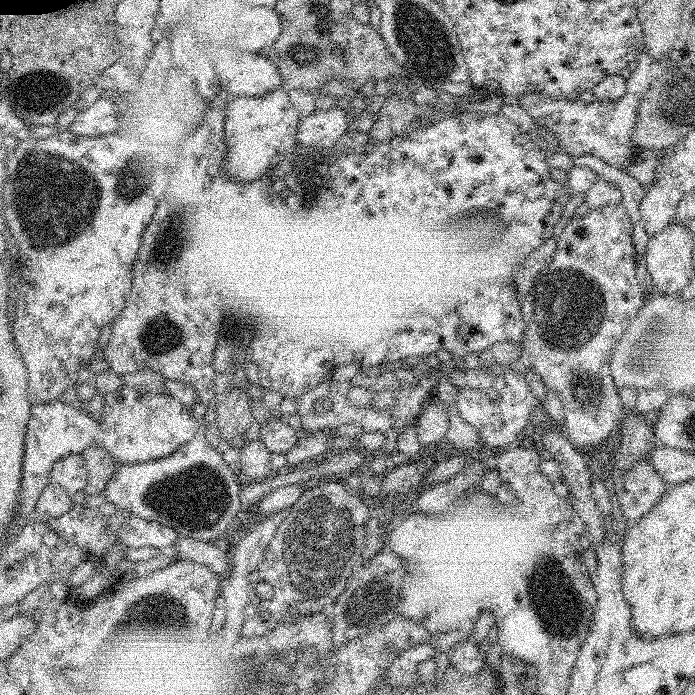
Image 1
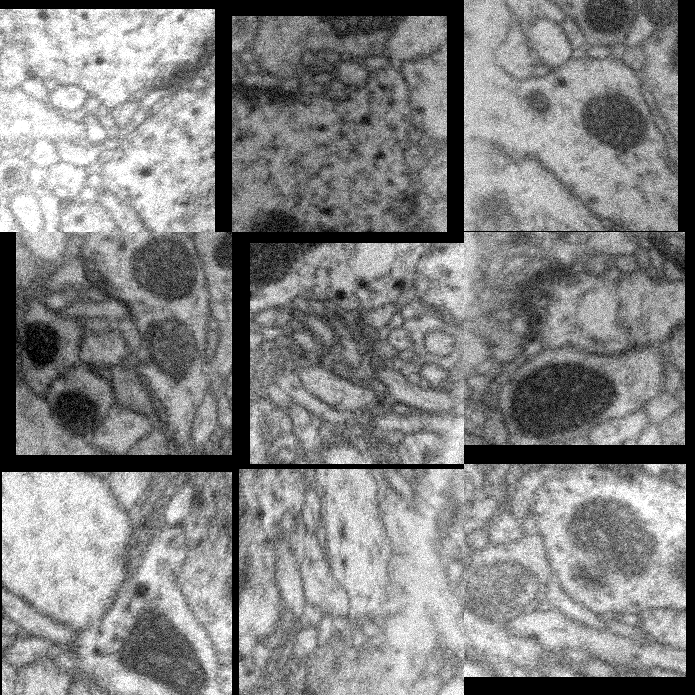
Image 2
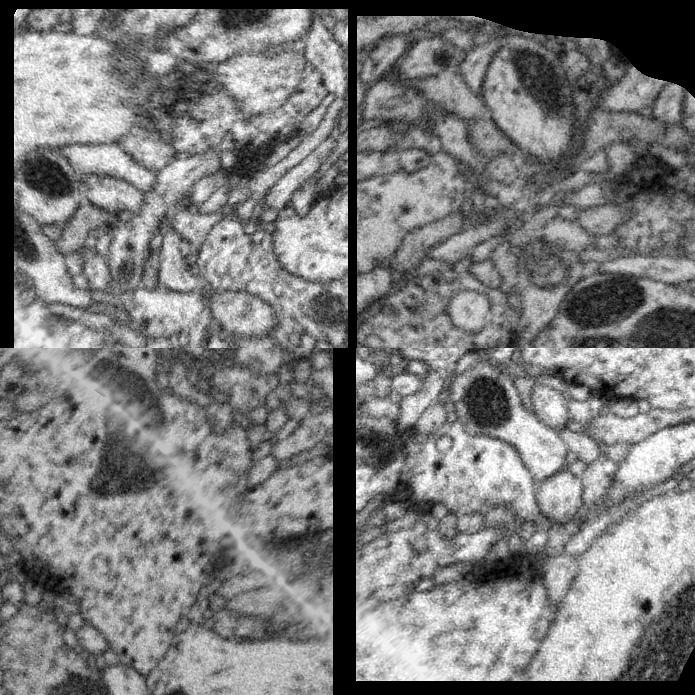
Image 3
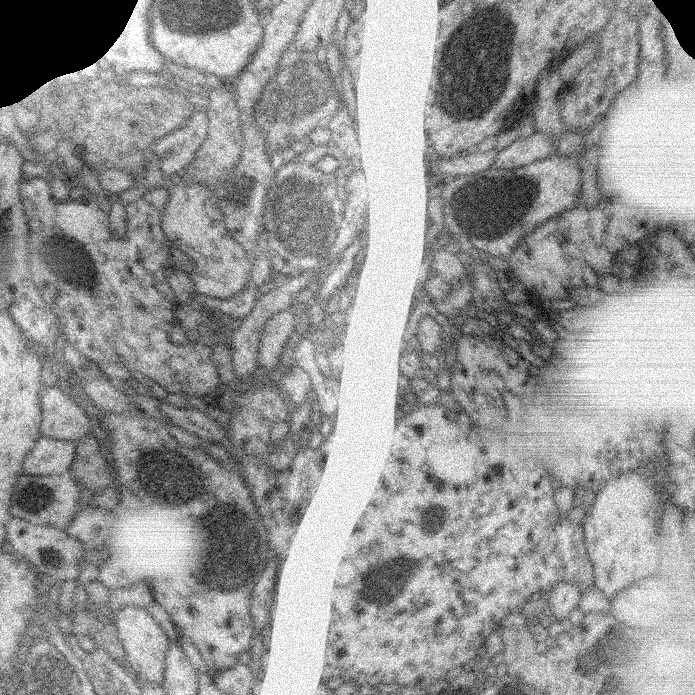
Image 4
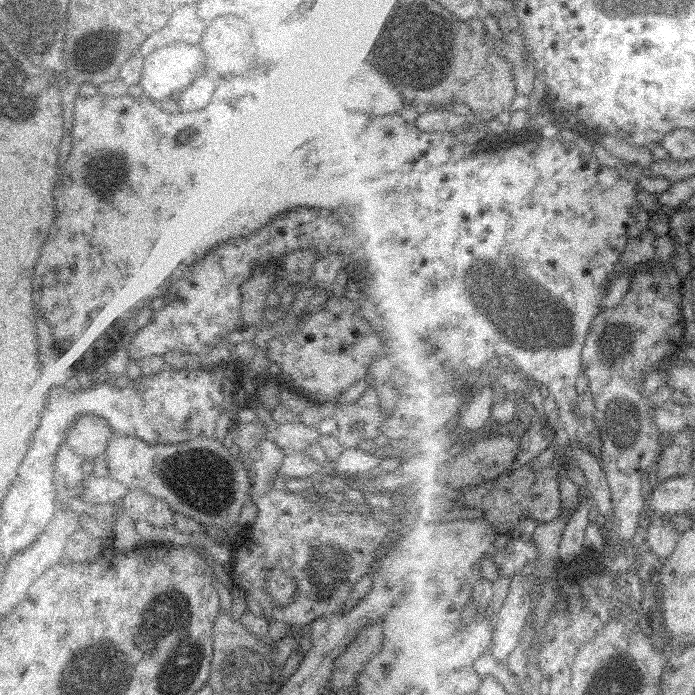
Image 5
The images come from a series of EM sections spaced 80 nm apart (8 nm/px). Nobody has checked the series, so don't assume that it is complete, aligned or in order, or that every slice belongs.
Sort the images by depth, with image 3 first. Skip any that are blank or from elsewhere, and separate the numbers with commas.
3, 5, 2, 4, 1

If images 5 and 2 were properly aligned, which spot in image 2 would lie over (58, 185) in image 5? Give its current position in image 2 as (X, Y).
(662, 133)

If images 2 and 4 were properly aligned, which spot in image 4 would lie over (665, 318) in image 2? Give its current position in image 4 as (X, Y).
(602, 218)

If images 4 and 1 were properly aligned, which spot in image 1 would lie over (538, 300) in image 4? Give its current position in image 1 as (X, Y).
(192, 395)

